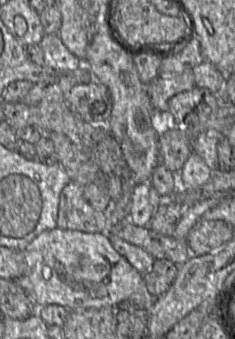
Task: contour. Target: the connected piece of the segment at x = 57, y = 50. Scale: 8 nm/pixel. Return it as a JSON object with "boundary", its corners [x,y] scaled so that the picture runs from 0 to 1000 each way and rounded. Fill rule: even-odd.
{"boundary":[[[191,100],[166,127],[183,153],[187,195],[238,212],[302,212],[353,186],[264,127],[247,100]]]}

